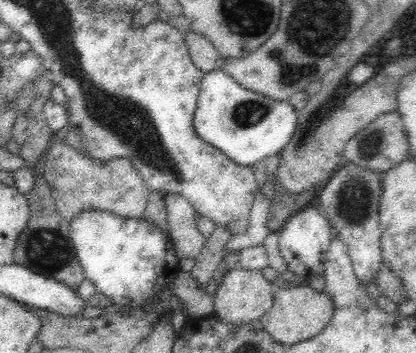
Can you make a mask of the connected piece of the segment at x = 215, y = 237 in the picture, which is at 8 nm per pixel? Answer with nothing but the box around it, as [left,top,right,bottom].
[191,226,231,291]

